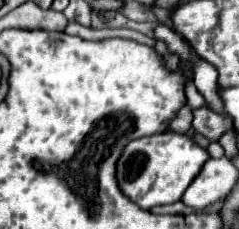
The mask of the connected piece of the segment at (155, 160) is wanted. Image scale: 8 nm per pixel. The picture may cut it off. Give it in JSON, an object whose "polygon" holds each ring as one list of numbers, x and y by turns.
{"polygon":[[156,133,130,141,116,163,116,179,120,191,138,207,152,209,156,205,176,203,182,199,186,187,208,161,206,149,198,147,190,137,180,133]]}

